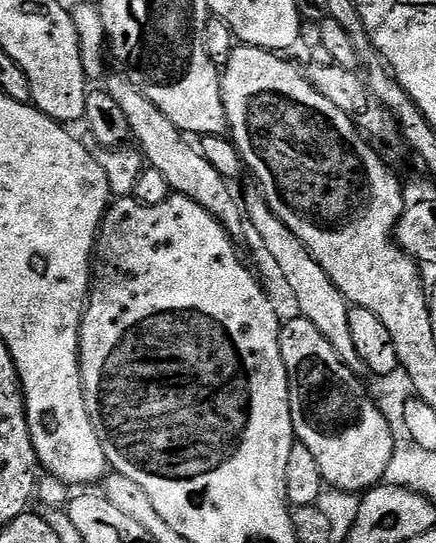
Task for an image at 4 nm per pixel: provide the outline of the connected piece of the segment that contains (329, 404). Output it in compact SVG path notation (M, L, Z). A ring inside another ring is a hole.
M301 315L291 316L283 324L280 351L290 380L290 410L294 435L301 445L312 451L316 464L320 466L323 482L329 488L331 485L334 489L343 489L344 492L355 495L374 488L383 480L388 463L391 462L393 437L388 420L381 414L369 388L364 383L362 386L363 378L342 362L332 343L328 343L328 339L324 339L324 335L320 335L320 331L316 331L316 327L312 327L312 323L305 321Z

